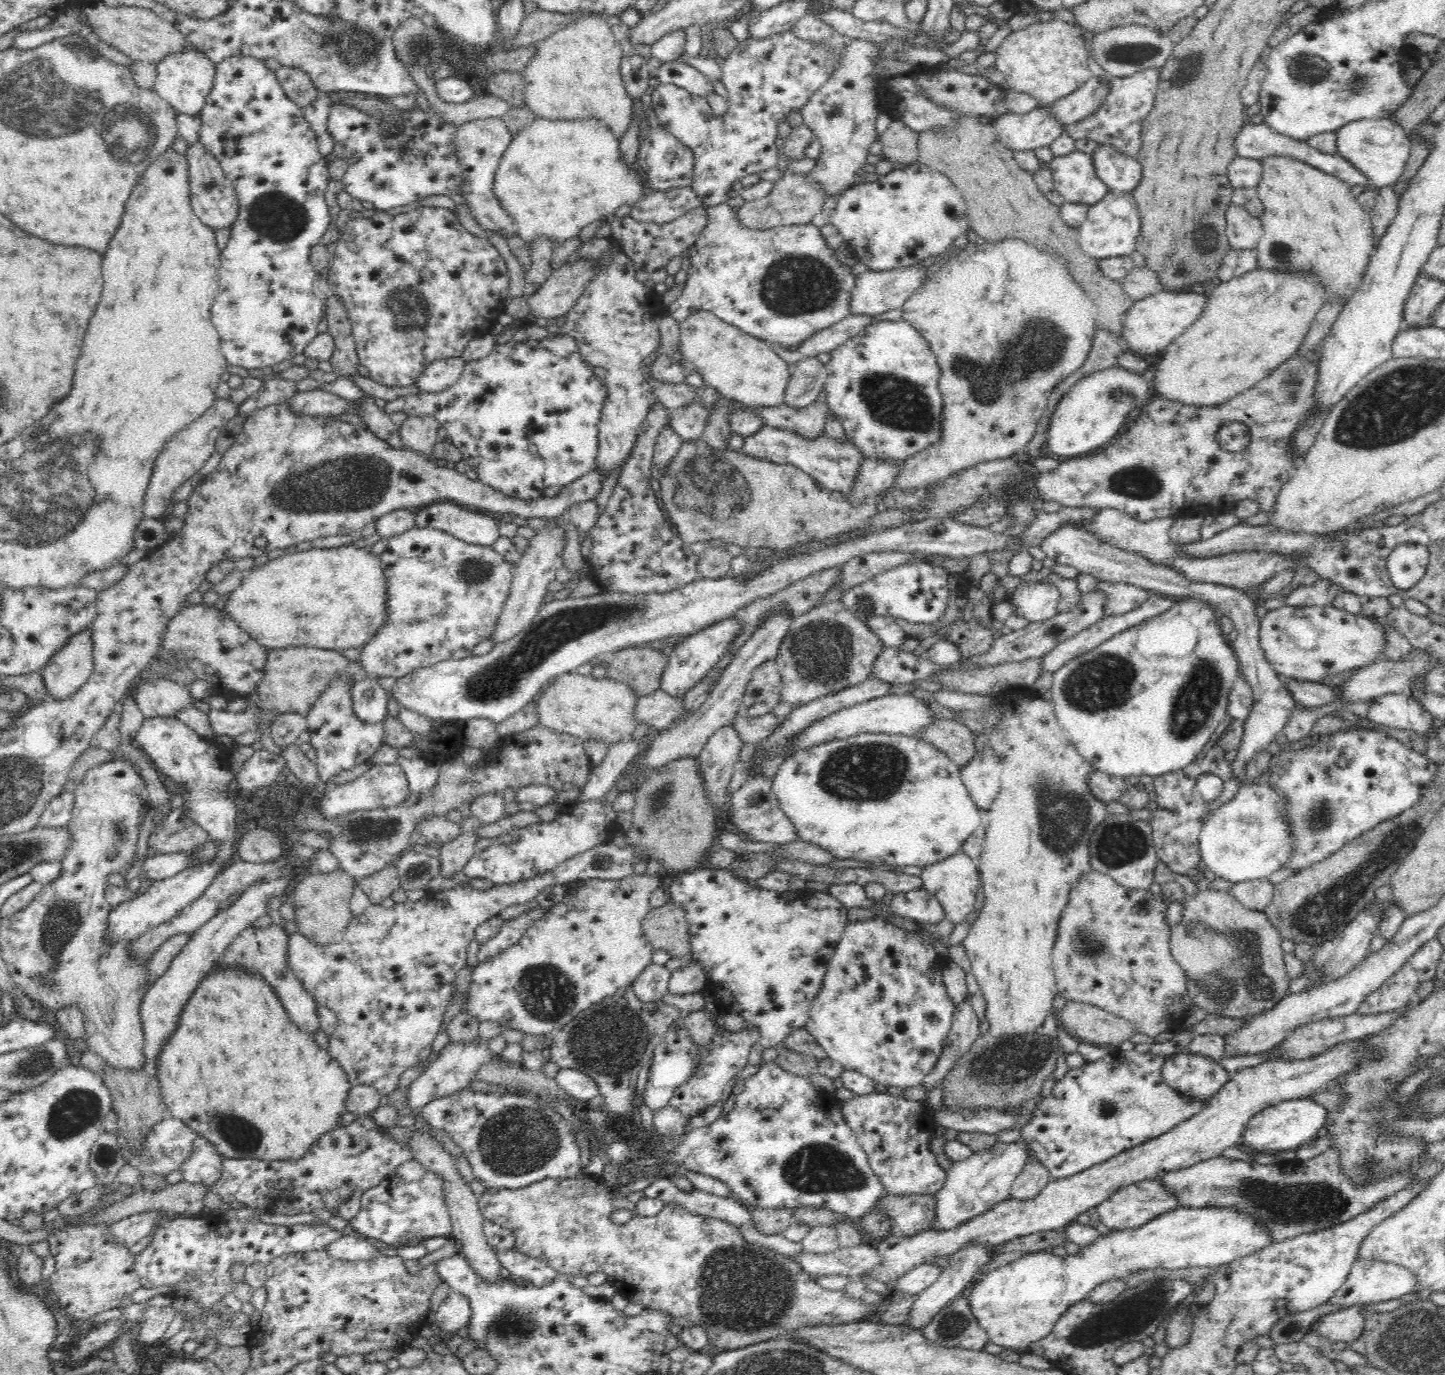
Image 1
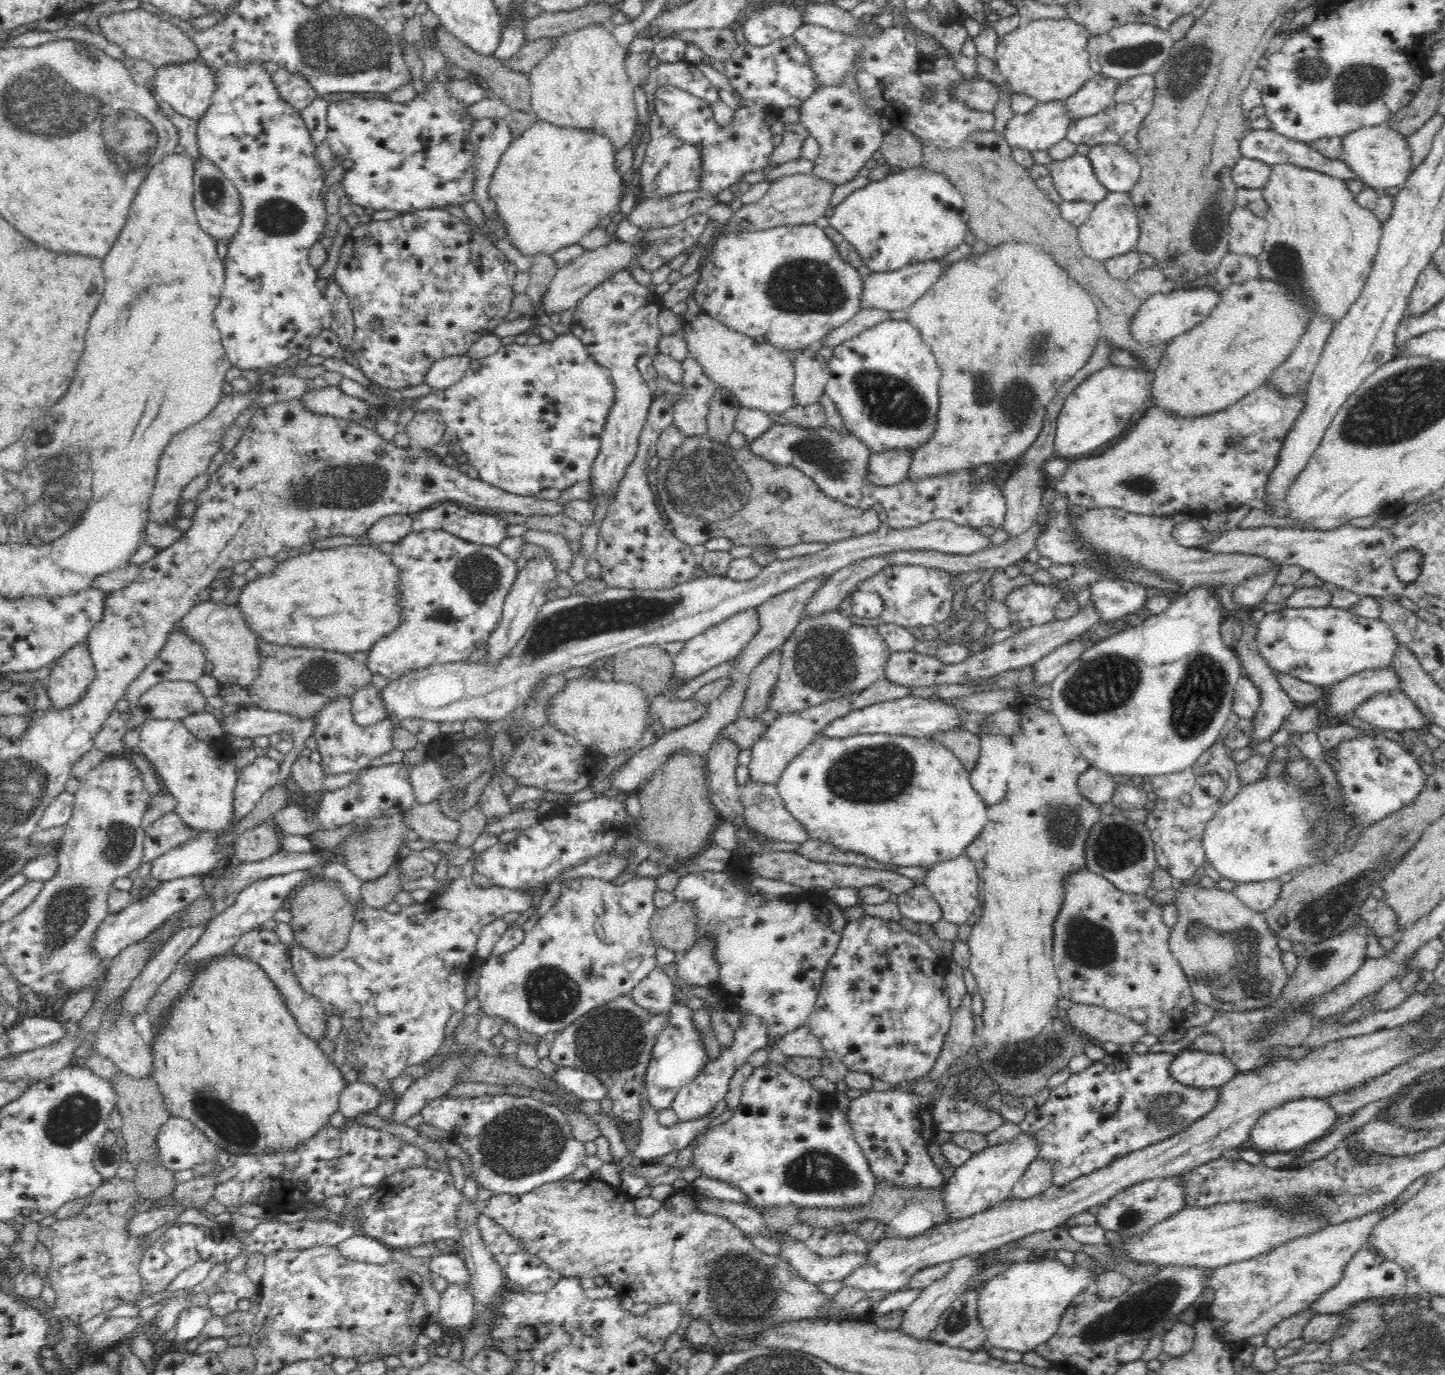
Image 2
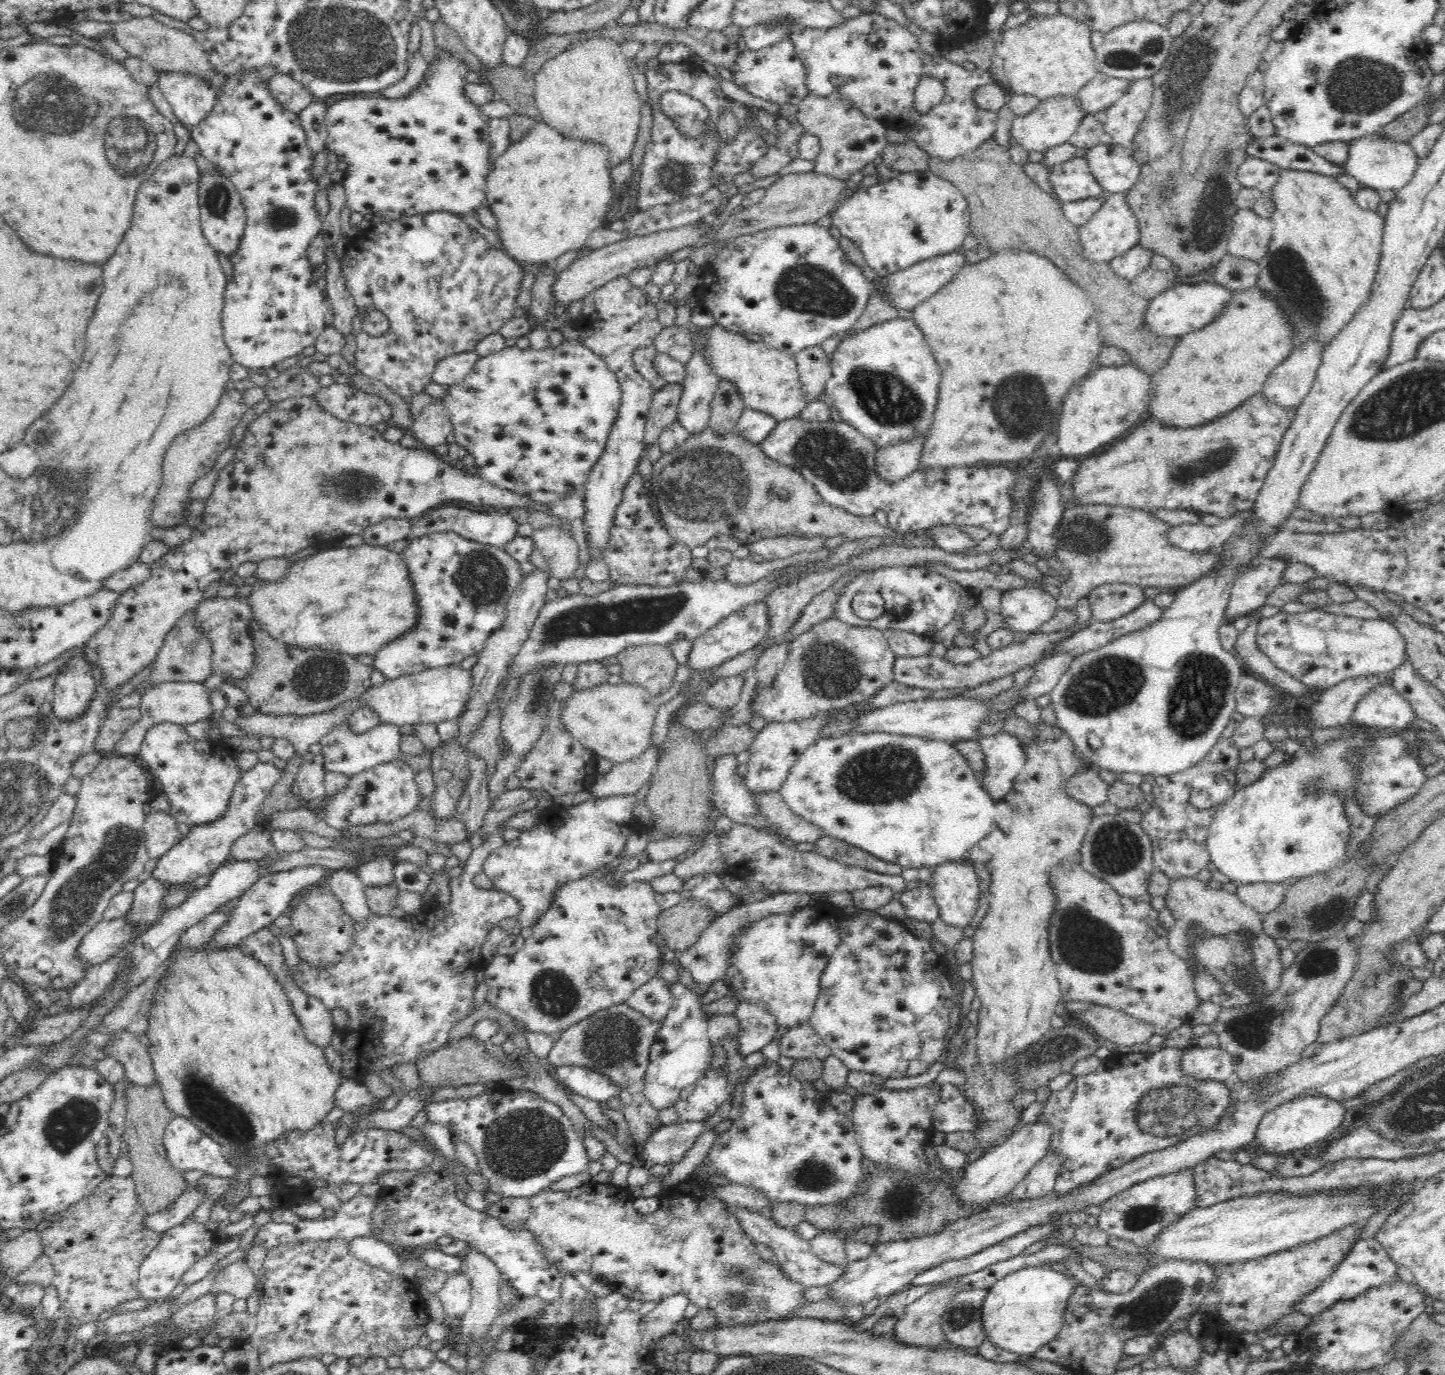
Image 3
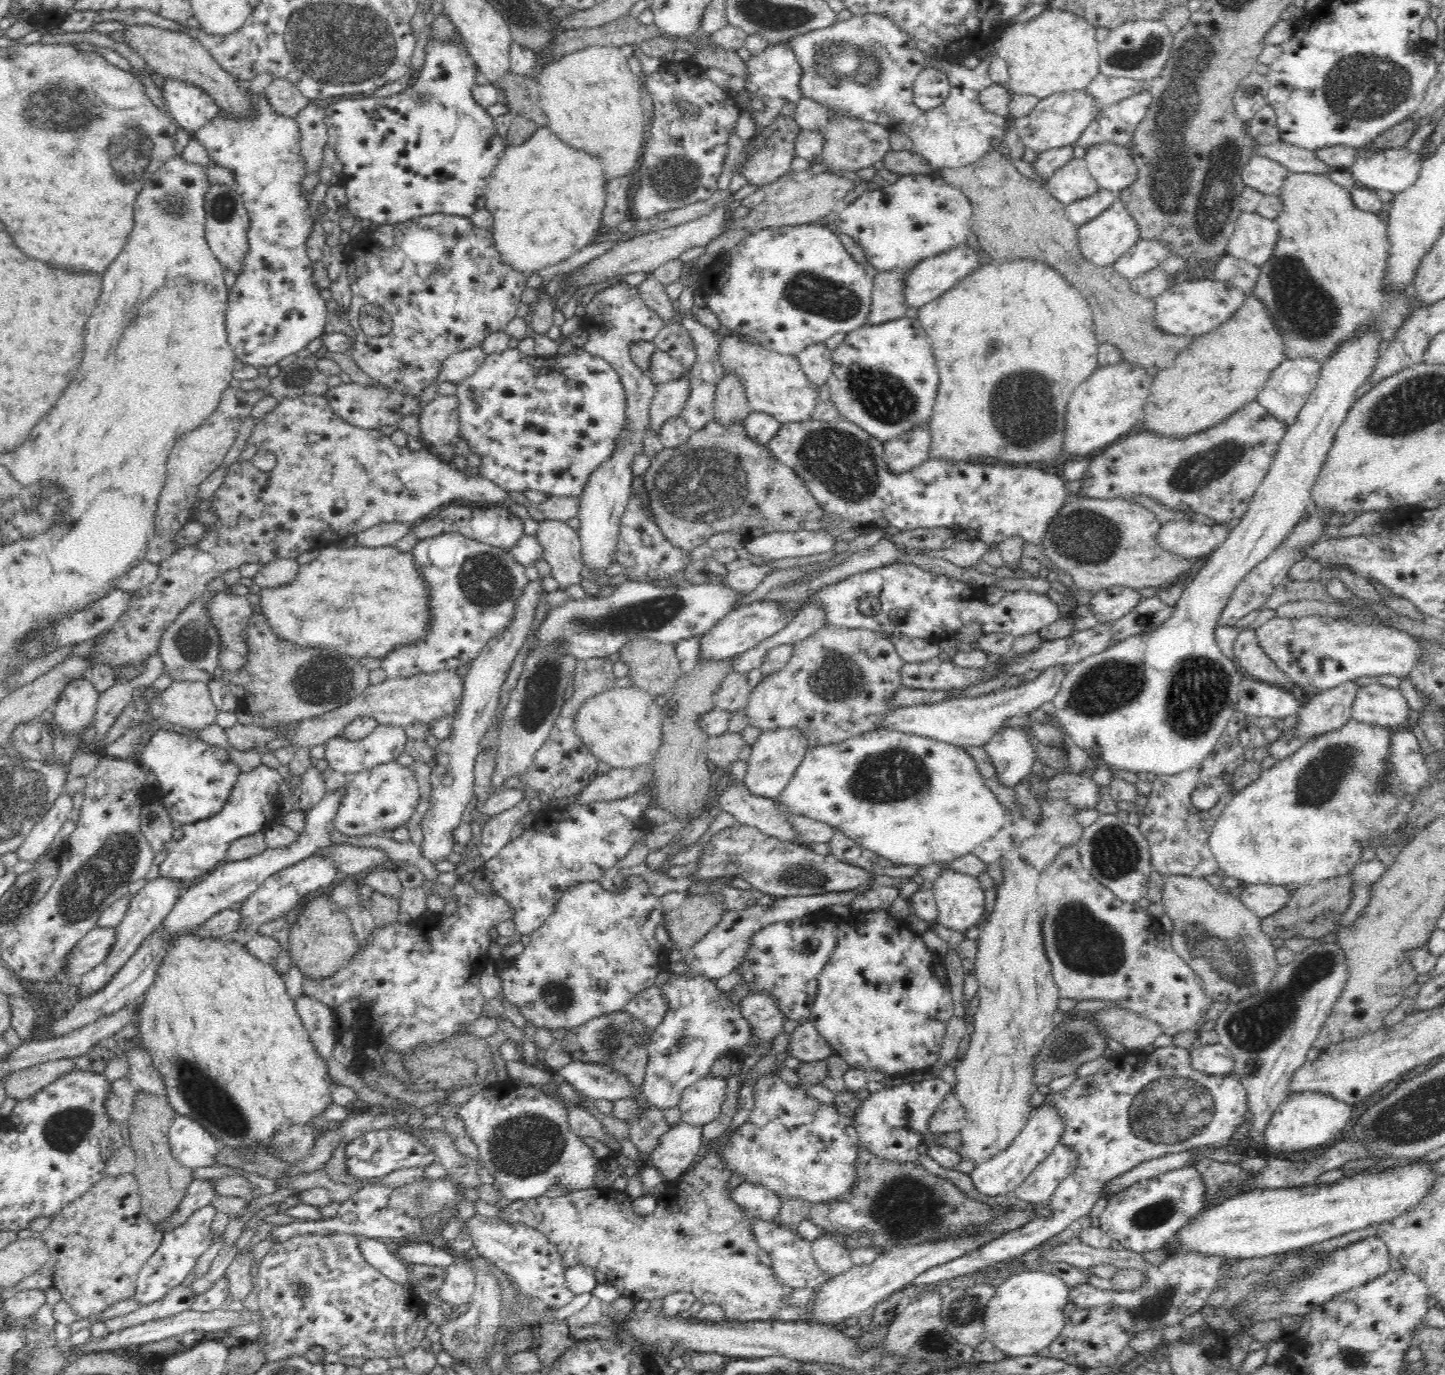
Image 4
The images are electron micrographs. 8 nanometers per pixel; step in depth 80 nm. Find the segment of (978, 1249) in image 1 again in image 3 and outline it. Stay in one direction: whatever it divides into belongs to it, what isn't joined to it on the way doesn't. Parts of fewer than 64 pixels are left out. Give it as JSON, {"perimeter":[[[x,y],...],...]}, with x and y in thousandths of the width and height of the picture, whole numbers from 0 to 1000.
{"perimeter":[[[657,930],[657,932],[659,932],[658,935],[654,935],[653,936],[642,939],[636,945],[626,950],[626,956],[621,959],[618,966],[617,972],[620,973],[620,975],[631,980],[638,980],[638,981],[660,982],[666,983],[666,984],[669,984],[670,985],[674,985],[675,983],[671,980],[662,980],[660,977],[657,977],[652,968],[651,961],[653,953],[655,953],[655,948],[657,948],[657,945],[660,945],[662,940],[664,939],[663,938],[662,934],[660,932],[660,930]]]}

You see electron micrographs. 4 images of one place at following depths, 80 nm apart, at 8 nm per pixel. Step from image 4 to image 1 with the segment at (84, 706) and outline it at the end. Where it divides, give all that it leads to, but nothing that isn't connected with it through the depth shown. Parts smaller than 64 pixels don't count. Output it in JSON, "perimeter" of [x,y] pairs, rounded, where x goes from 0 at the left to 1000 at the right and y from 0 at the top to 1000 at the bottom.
{"perimeter":[[[58,457],[28,488],[31,503],[37,509],[46,509],[61,496],[65,487],[64,459]]]}

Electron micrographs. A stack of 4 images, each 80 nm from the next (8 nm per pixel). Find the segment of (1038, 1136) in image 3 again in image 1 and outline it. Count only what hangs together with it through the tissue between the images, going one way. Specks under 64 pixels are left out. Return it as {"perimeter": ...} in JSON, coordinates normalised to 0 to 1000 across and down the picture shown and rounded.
{"perimeter":[[[706,829],[700,832],[691,831],[689,833],[682,837],[676,837],[669,842],[661,845],[655,852],[653,863],[648,869],[648,887],[644,894],[657,895],[675,884],[681,883],[691,874],[699,871],[700,861],[711,844],[712,833]]]}

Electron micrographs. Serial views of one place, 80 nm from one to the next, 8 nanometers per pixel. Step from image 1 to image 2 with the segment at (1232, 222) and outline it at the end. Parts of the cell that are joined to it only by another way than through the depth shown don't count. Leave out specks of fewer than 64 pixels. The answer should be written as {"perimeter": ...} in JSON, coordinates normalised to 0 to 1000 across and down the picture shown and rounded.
{"perimeter":[[[855,150],[851,156],[851,162],[851,183],[872,186],[875,180],[878,161],[870,158],[864,151]]]}

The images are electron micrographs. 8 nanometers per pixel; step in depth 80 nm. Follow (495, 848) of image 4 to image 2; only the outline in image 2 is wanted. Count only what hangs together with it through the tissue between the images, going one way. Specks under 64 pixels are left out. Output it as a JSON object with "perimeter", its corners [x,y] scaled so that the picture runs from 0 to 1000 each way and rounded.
{"perimeter":[[[331,620],[321,628],[320,636],[313,640],[306,652],[301,650],[294,657],[278,660],[275,665],[265,660],[252,660],[246,663],[246,669],[241,687],[228,697],[220,697],[206,687],[200,692],[203,706],[208,719],[217,724],[225,735],[235,739],[237,748],[233,753],[230,772],[241,788],[249,786],[259,789],[263,794],[271,795],[271,787],[282,775],[297,772],[307,758],[309,743],[321,735],[322,713],[328,705],[329,685],[335,673],[353,663],[368,660],[371,648],[343,645],[330,646],[327,641]]]}

